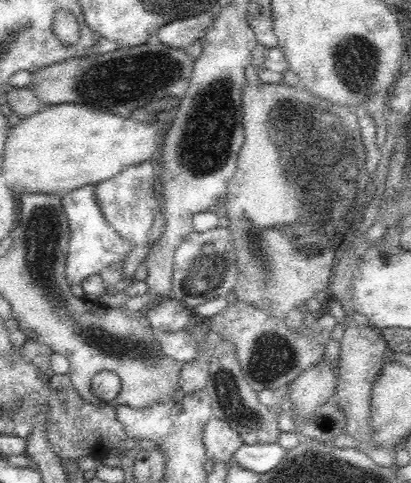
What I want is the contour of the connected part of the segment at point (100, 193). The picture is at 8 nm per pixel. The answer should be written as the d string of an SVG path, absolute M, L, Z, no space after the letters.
M143 162L126 167L111 179L94 185L94 198L106 222L134 247L150 246L148 232L154 222L155 213L161 210L156 171L152 162Z

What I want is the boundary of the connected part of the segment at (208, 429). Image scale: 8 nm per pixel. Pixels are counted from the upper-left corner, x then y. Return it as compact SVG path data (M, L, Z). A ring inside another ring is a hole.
M215 416L208 418L203 436L206 455L213 462L230 462L238 448L243 444L240 434L226 420Z

